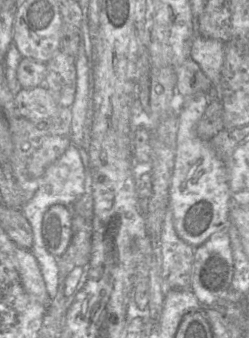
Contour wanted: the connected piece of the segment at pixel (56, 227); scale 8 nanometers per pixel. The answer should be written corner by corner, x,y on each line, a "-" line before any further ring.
62,204
52,205
42,220
42,237
48,252
59,258
72,238
72,210

